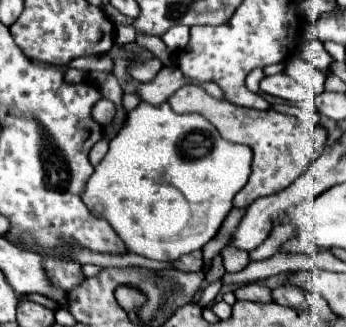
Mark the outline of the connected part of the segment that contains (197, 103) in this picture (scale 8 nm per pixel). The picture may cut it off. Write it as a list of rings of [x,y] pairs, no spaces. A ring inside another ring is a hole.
[[[187,84],[179,88],[173,98],[169,98],[169,104],[173,104],[175,112],[199,112],[209,122],[221,132],[221,136],[229,142],[245,144],[253,150],[253,166],[251,166],[251,176],[243,190],[235,196],[233,206],[247,208],[255,198],[275,194],[289,186],[297,176],[301,176],[307,166],[323,152],[327,144],[327,128],[315,126],[313,130],[305,128],[295,116],[279,114],[275,110],[253,110],[253,108],[243,108],[235,106],[225,100],[215,100],[211,98],[203,88],[195,84]]]

